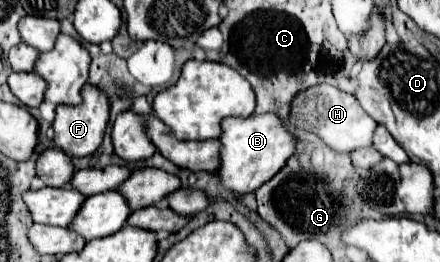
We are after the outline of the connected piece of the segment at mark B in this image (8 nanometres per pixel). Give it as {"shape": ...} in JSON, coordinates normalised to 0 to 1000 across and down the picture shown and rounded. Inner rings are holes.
{"shape":[[[591,431],[568,447],[514,447],[505,462],[505,569],[500,607],[505,630],[495,645],[500,691],[514,721],[536,744],[573,737],[605,691],[614,691],[668,592],[673,523],[641,477],[636,447],[623,431]]]}

